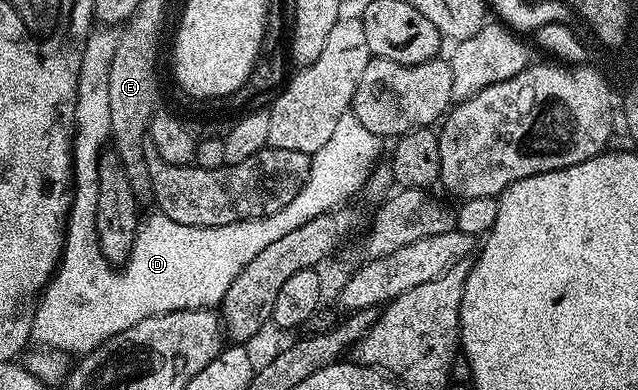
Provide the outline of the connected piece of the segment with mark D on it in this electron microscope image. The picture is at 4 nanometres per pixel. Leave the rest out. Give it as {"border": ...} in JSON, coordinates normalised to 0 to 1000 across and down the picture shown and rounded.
{"border":[[[143,79],[125,149],[113,369],[116,436],[110,544],[103,554],[103,618],[97,623],[91,682],[60,764],[47,838],[49,864],[61,872],[67,895],[100,903],[116,918],[150,900],[166,872],[213,836],[213,826],[226,826],[226,815],[303,790],[340,792],[351,754],[357,754],[357,733],[370,723],[370,703],[376,703],[376,692],[382,692],[408,641],[426,631],[426,621],[439,621],[445,600],[476,579],[476,569],[489,569],[489,559],[553,515],[549,510],[572,485],[574,459],[596,410],[596,351],[574,331],[553,285],[541,287],[533,313],[527,313],[520,354],[487,397],[483,467],[476,467],[470,497],[464,497],[445,538],[433,538],[433,549],[420,549],[411,564],[324,585],[288,579],[270,569],[270,559],[255,544],[237,541],[237,554],[218,572],[207,651],[187,692],[163,662],[150,595],[157,497],[154,418],[163,382],[174,367],[169,179],[176,179],[183,105],[183,79]]]}

